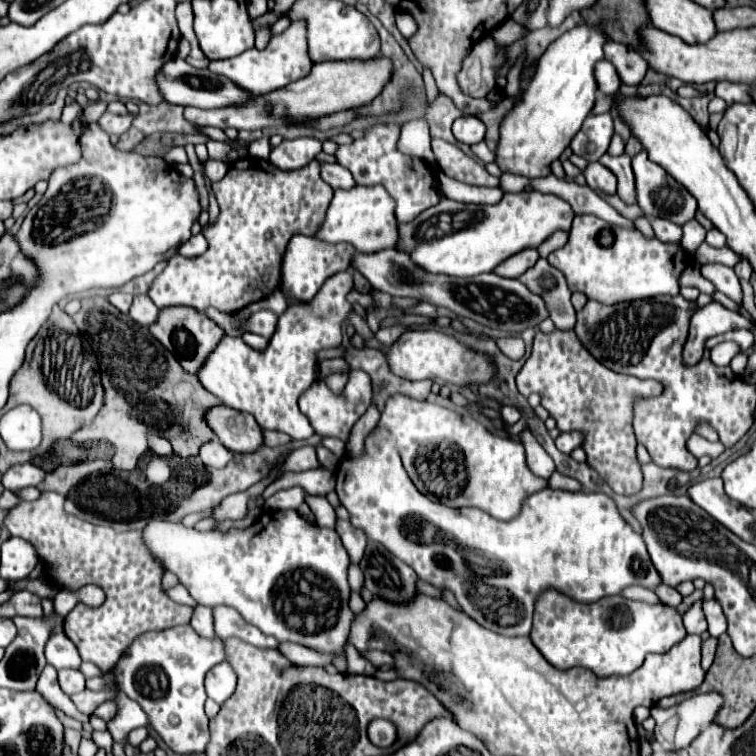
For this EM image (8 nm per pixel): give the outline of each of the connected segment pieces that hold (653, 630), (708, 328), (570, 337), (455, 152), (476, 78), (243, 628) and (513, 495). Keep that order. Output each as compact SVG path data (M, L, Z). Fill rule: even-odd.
M547 587L535 603L533 613L533 631L531 641L541 651L541 655L557 669L569 669L569 667L587 667L597 677L609 677L609 675L631 675L635 669L641 667L647 653L667 653L673 645L683 641L687 635L683 627L683 617L677 611L677 607L667 603L655 603L647 605L643 601L629 601L621 595L603 597L595 603L579 603L571 597L555 591L553 587Z
M713 301L705 305L703 309L695 311L695 317L691 317L691 329L687 343L683 347L683 363L695 365L702 358L705 341L713 335L721 335L735 329L747 329L755 331L755 323L739 313L733 313L725 309L721 303Z
M553 329L551 333L537 331L533 341L531 357L525 361L523 369L517 375L517 387L521 395L529 397L531 393L541 395L541 405L549 411L549 415L557 421L559 431L583 431L585 443L583 449L587 453L587 463L609 483L609 487L617 495L635 495L643 489L643 475L641 467L635 455L635 433L633 433L633 403L637 397L657 397L661 395L663 387L657 385L657 381L643 381L635 379L631 375L619 375L595 361L587 349L583 349L581 341L575 337L573 331L561 331Z
M433 139L431 147L433 147L437 163L445 175L449 175L457 181L469 183L469 185L499 187L499 177L489 175L485 165L481 165L475 157L465 155L459 147L455 147L447 141L441 141L441 139Z
M493 37L475 43L459 73L459 85L463 85L463 91L467 91L471 97L487 97L487 93L495 89L499 61L503 59Z
M215 607L213 615L215 615L215 635L221 639L239 637L255 647L271 647L271 649L279 647L279 641L275 637L265 635L257 627L243 621L239 611L231 607Z
M391 395L377 427L393 435L413 485L431 499L437 495L449 507L479 507L495 519L511 519L519 513L523 497L547 487L547 479L535 477L527 469L521 443L497 437L471 415L459 415L437 403L417 401L407 395ZM465 457L469 457L469 467ZM459 485L465 485L463 491L451 497L451 489Z

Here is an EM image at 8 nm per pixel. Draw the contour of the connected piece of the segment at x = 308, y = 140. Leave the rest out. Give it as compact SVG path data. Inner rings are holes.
M299 137L293 141L283 141L279 147L271 149L269 161L279 169L301 169L321 151L321 141L315 137Z

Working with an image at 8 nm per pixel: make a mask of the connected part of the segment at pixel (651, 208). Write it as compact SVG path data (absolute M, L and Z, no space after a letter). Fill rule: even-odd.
M645 149L633 157L633 173L635 173L635 183L637 183L637 205L647 217L663 217L677 225L683 225L685 221L693 219L697 211L695 197L691 197L691 193L683 185L675 183L675 179L667 175L667 171L661 165L653 163L647 157Z

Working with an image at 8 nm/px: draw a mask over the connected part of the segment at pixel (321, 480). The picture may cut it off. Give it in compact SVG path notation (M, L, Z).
M325 467L309 469L309 471L303 471L303 473L283 473L277 481L273 481L263 491L263 495L267 499L275 491L291 489L291 487L303 487L309 495L321 495L321 497L325 497L327 493L331 493L335 489L335 475L333 475L331 469L325 469Z

